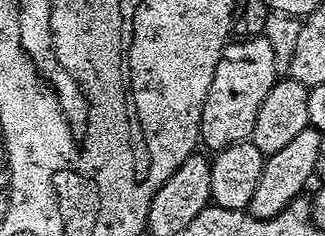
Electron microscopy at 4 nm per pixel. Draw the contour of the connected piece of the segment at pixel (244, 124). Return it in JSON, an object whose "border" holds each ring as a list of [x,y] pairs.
{"border":[[[262,37],[254,39],[236,38],[224,47],[215,66],[213,81],[201,109],[199,138],[208,152],[224,151],[229,145],[246,143],[257,125],[257,109],[261,101],[269,97],[269,89],[277,82],[273,69],[273,49],[269,41]]]}

